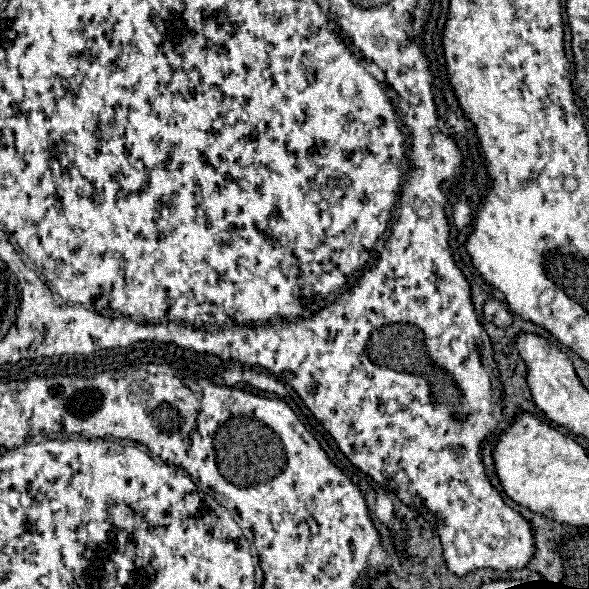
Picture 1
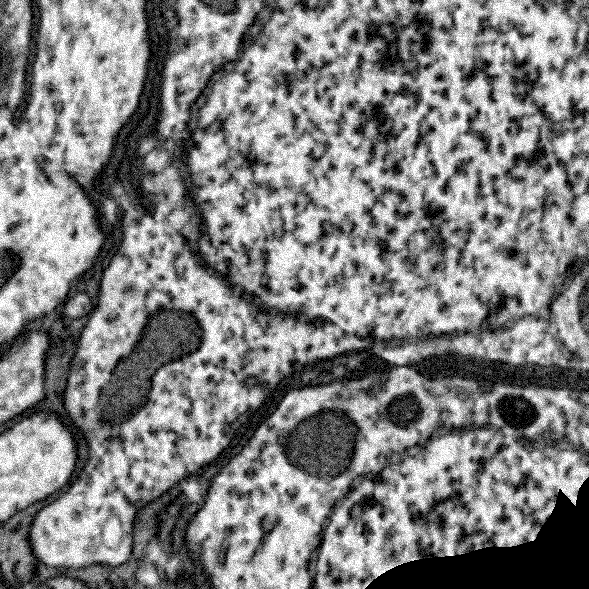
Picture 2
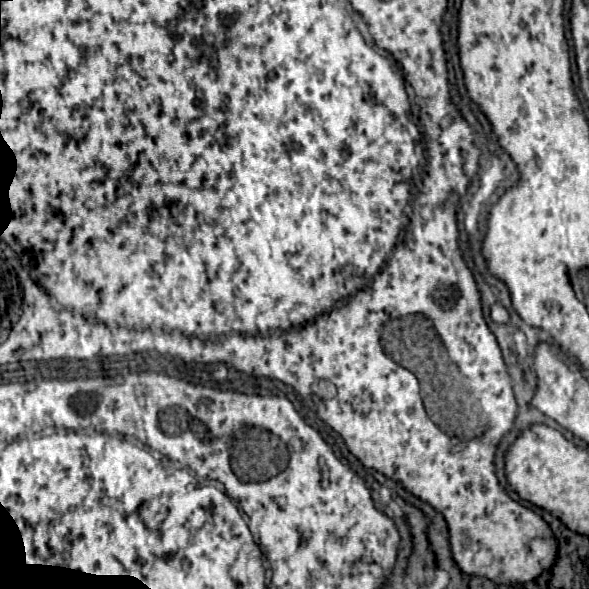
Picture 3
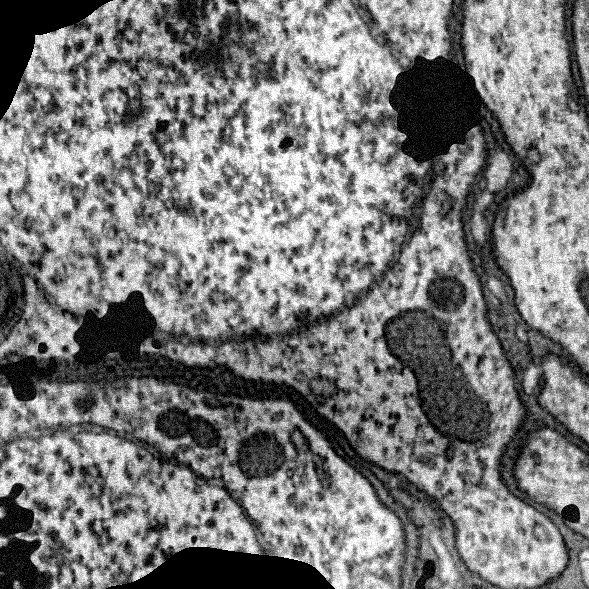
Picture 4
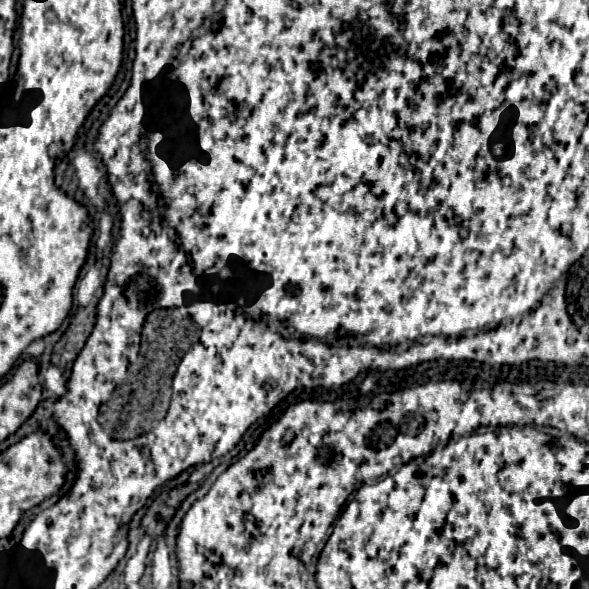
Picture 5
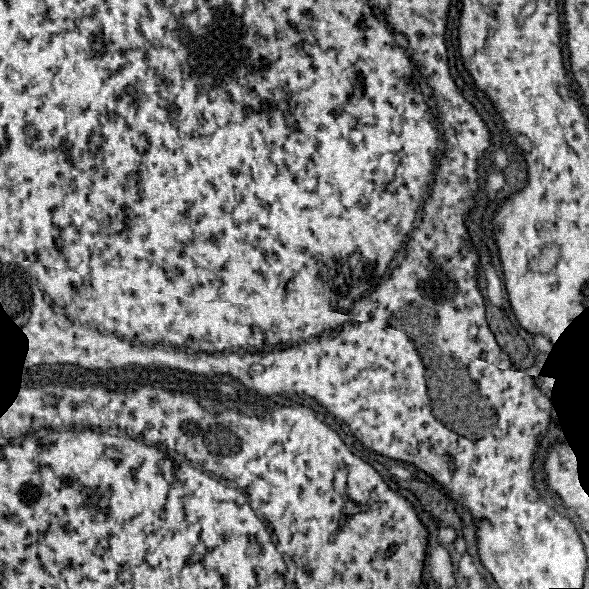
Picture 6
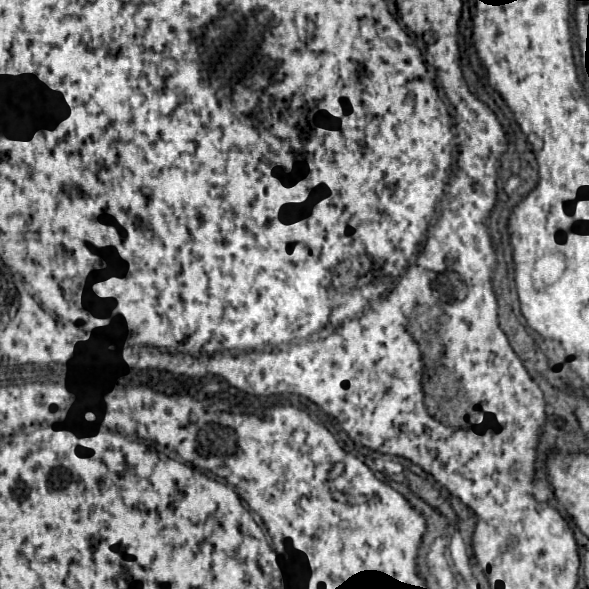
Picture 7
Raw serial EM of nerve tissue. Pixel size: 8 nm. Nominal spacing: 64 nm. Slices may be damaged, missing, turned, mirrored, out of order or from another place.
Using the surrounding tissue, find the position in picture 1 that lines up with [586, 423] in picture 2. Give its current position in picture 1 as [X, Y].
[15, 414]

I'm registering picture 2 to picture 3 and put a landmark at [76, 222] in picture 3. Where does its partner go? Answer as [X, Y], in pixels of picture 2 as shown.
[525, 231]

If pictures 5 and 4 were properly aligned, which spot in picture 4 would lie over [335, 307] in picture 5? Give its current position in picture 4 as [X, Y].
[253, 307]

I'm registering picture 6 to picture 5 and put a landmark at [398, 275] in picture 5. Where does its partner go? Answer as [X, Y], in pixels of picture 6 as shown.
[180, 273]

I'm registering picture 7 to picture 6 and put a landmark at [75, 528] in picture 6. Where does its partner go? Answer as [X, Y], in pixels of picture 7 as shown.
[65, 526]

